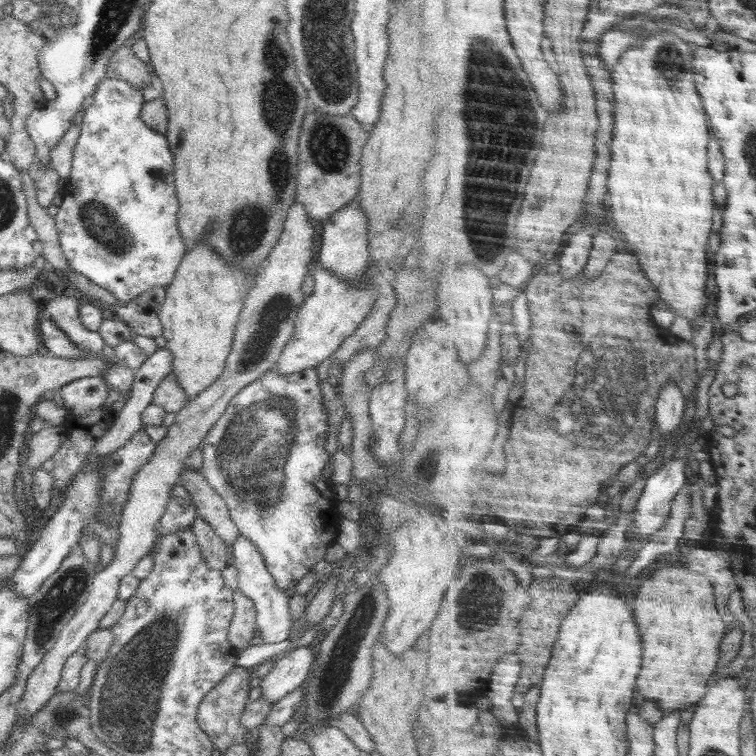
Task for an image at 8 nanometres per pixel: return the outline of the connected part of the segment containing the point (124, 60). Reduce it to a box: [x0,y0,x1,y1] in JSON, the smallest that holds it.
[106,45,152,90]

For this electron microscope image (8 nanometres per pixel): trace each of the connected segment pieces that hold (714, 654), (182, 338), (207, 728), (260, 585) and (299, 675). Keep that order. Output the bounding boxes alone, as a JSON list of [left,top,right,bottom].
[[636,566,730,715],[158,244,258,400],[197,666,250,752],[229,535,293,642],[260,644,315,704]]

